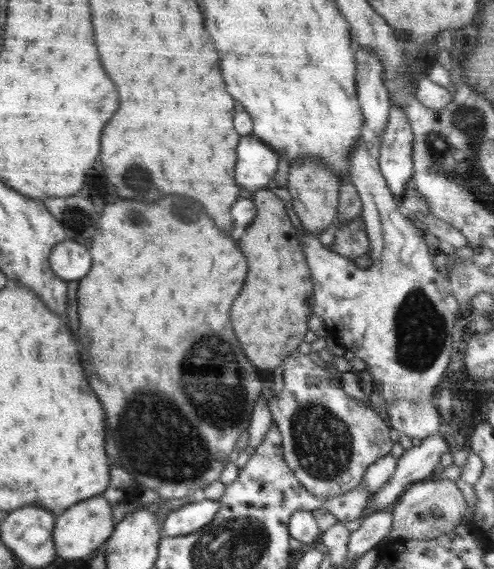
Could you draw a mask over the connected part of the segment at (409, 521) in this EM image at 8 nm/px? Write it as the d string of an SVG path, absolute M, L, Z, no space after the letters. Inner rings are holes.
M432 478L422 482L414 483L408 487L392 506L393 525L388 537L395 542L399 539L432 539L436 536L447 534L454 530L462 521L467 510L467 503L463 493L456 486L456 481L435 481Z

